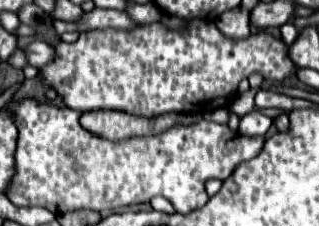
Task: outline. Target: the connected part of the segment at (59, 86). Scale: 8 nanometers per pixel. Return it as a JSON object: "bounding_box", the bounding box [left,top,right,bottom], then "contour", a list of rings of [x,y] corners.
{"bounding_box":[41,20,297,118],"contour":[[[193,20],[185,34],[165,30],[165,26],[147,24],[133,34],[117,34],[115,30],[89,30],[81,32],[73,44],[61,42],[57,48],[57,62],[41,68],[45,82],[51,84],[65,104],[79,112],[91,110],[119,110],[131,116],[157,118],[169,112],[185,112],[195,116],[209,116],[217,108],[229,106],[237,92],[239,82],[259,72],[265,80],[283,82],[297,74],[297,66],[289,58],[289,46],[265,30],[257,30],[247,38],[229,38],[209,20]]]}

